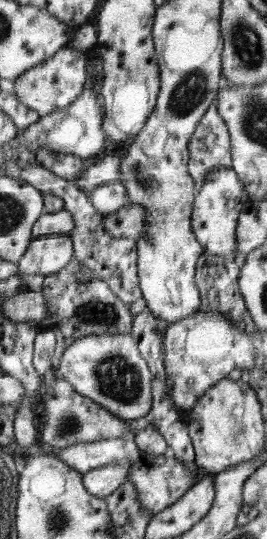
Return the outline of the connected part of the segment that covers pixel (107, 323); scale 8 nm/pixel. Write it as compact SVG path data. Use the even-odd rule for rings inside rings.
M73 257L63 271L46 275L43 292L51 300L51 310L46 328L56 334L57 355L60 357L79 338L89 334L132 334L135 316L131 314L129 303L123 302L103 280L95 279L91 283L79 283L81 262Z

